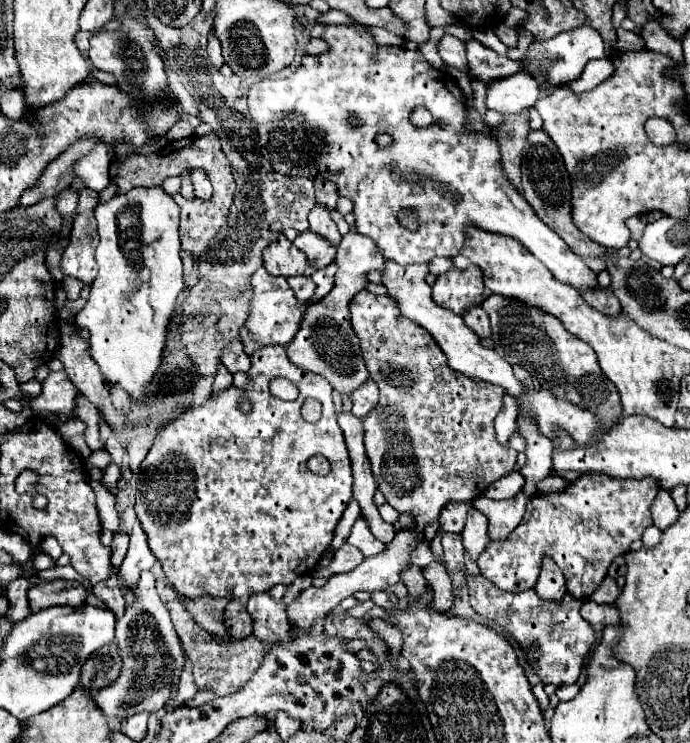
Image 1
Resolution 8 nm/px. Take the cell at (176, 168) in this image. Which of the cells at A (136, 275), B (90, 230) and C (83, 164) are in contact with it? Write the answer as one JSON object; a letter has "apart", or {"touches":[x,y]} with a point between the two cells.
{"A":{"touches":[179,221]},"B":"apart","C":{"touches":[108,171]}}

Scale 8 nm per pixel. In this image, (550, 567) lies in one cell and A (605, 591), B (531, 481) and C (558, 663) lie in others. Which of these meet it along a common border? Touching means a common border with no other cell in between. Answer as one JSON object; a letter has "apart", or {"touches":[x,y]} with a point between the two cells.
{"A":"apart","B":"apart","C":{"touches":[548,599]}}

